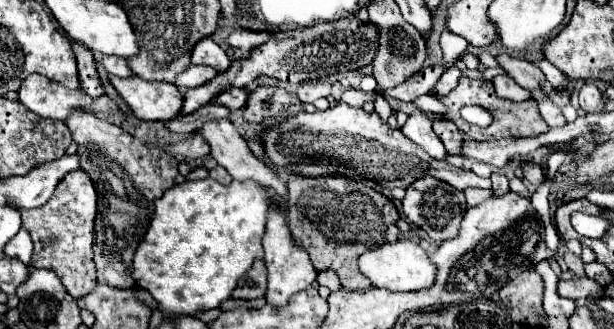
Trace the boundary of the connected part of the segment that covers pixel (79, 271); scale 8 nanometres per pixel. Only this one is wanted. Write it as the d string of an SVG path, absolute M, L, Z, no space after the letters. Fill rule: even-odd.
M83 170L69 172L53 192L53 198L39 208L33 210L21 210L23 216L23 228L33 238L33 258L31 268L45 268L53 270L65 290L73 294L75 300L89 294L95 286L95 264L93 264L93 220L97 212L97 192L93 182L89 182L89 176Z

